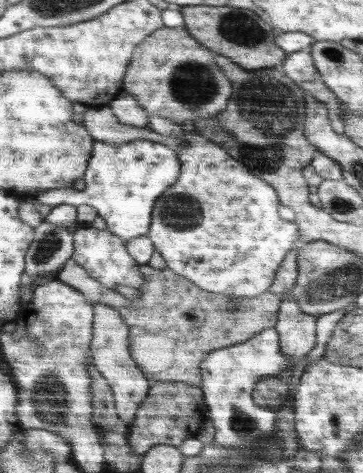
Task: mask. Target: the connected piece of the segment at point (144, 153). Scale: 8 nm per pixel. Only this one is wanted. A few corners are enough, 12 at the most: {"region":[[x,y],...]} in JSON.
{"region":[[93,140],[87,185],[19,196],[91,205],[125,242],[179,176],[176,150]]}

